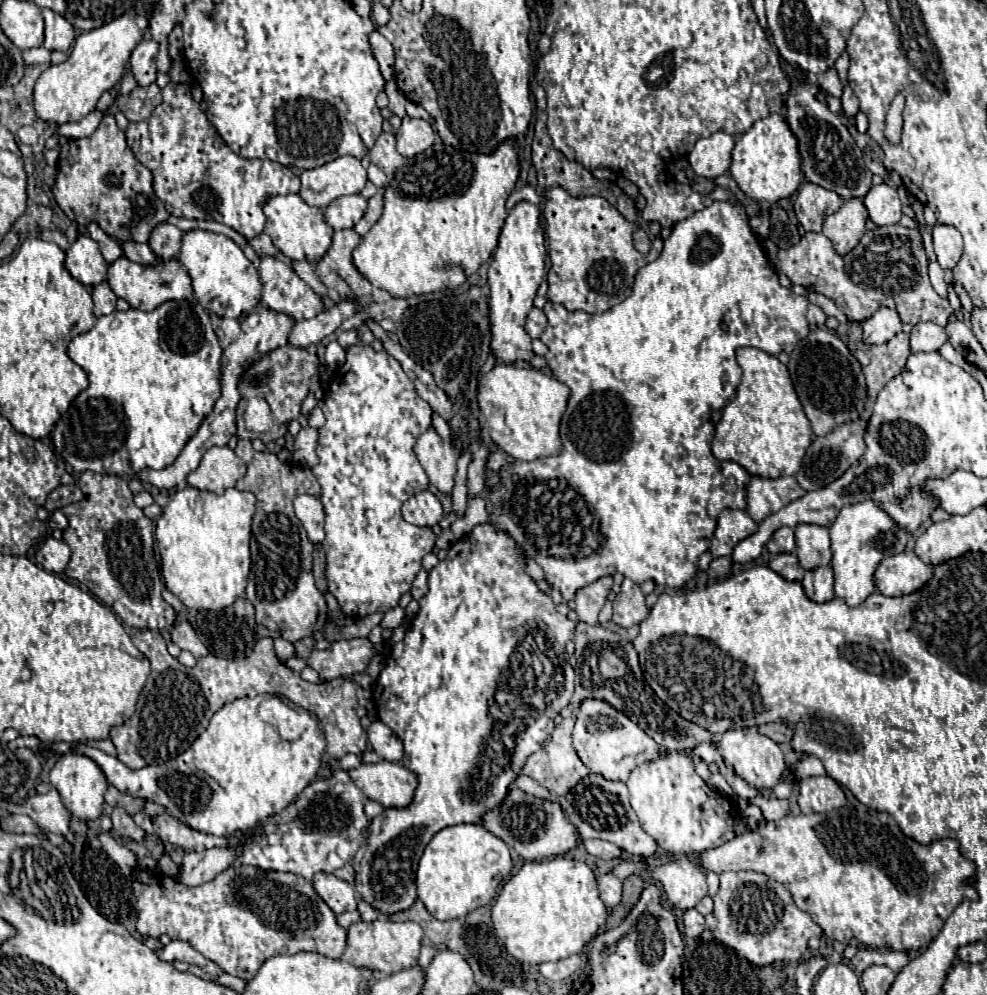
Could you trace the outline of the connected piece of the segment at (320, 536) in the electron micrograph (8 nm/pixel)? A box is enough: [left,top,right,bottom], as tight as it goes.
[294,494,324,544]

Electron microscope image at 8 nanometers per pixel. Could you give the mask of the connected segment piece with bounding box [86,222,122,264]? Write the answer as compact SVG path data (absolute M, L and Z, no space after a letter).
M96 222L88 224L88 228L86 228L86 230L88 230L90 238L98 242L100 252L102 252L102 256L104 256L104 260L106 260L108 264L112 264L116 258L120 258L120 256L122 256L122 248L120 248L120 244L118 244L114 238L110 238L104 230L100 230L100 226L98 226Z

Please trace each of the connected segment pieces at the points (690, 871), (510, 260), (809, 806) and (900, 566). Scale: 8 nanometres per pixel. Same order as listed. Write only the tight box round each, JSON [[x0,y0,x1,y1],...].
[[648,860,708,910],[488,202,546,364],[798,776,846,814],[876,552,934,596]]

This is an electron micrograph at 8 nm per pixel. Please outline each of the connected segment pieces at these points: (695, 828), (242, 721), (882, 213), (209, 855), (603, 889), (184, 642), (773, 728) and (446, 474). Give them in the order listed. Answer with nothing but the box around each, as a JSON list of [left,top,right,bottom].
[[626,752,736,856],[72,696,326,836],[864,184,902,226],[180,848,236,888],[598,872,622,908],[172,618,208,658],[760,722,794,744],[414,428,456,496]]

